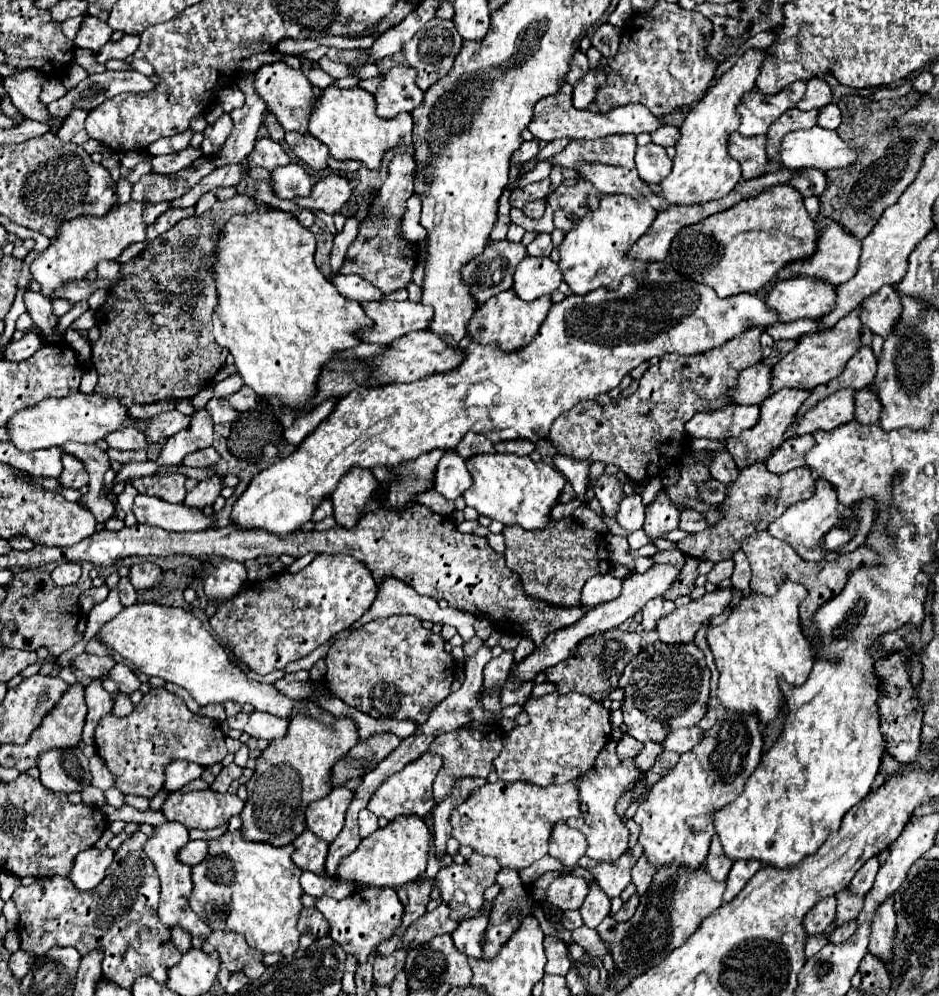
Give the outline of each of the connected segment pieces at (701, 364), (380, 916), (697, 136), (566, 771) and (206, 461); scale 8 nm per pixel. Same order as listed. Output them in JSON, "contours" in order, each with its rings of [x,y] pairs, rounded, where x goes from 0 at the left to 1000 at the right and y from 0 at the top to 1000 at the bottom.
{"contours":[[[[800,328],[785,336],[785,340],[776,340],[776,344],[759,348],[759,352],[747,356],[708,356],[700,366],[693,366],[687,372],[681,383],[681,391],[672,399],[659,399],[646,407],[638,407],[636,403],[614,405],[610,411],[591,421],[585,441],[597,457],[627,461],[629,465],[638,461],[646,467],[659,467],[674,485],[689,485],[702,475],[702,465],[704,473],[710,469],[708,459],[714,460],[729,453],[725,459],[723,485],[719,489],[708,489],[715,501],[729,511],[727,499],[744,501],[742,489],[757,481],[757,477],[751,467],[742,467],[734,461],[738,453],[729,447],[727,427],[742,413],[757,413],[776,407],[772,393],[785,385],[785,379],[793,368],[804,366],[810,360],[808,338],[810,330]]],[[[380,893],[372,901],[359,905],[353,901],[340,901],[335,911],[344,917],[344,921],[353,929],[350,941],[361,947],[361,951],[367,957],[374,957],[382,963],[382,967],[389,967],[393,957],[412,941],[419,939],[419,935],[425,931],[429,921],[429,907],[423,901],[421,893]]],[[[798,49],[768,79],[751,93],[751,97],[734,111],[727,126],[723,128],[725,138],[721,140],[721,154],[717,158],[715,174],[704,182],[702,196],[712,206],[740,206],[768,200],[781,192],[789,180],[789,168],[774,154],[774,138],[787,128],[787,115],[783,105],[789,101],[789,95],[804,87],[808,67],[815,59],[815,51]]],[[[585,696],[565,700],[557,712],[563,718],[561,728],[536,734],[536,752],[525,762],[527,774],[536,784],[561,784],[568,788],[604,786],[634,768],[634,760],[651,742],[651,716],[619,696]]],[[[223,449],[223,451],[214,451],[210,455],[199,457],[193,465],[199,467],[199,469],[225,469],[231,463],[233,463],[233,455],[227,449]]]]}

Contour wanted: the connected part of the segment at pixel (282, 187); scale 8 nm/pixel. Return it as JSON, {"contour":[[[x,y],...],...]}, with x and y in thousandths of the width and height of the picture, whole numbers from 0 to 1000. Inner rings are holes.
{"contour":[[[308,164],[289,172],[289,190],[297,200],[314,200],[329,196],[333,188],[331,176],[316,164]]]}

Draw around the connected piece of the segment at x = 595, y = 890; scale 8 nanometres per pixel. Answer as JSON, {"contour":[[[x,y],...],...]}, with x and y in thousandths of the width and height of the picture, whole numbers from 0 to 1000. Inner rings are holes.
{"contour":[[[636,887],[627,891],[627,899],[617,913],[622,929],[635,933],[641,924],[649,919],[649,901],[638,893]]]}

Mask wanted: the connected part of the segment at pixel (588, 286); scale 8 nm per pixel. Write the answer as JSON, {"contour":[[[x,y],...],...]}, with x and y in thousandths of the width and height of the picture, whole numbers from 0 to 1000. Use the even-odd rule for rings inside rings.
{"contour":[[[642,196],[638,208],[627,212],[627,216],[623,216],[610,232],[602,234],[602,240],[595,246],[595,270],[600,272],[600,280],[608,294],[625,296],[638,288],[655,290],[666,276],[685,280],[689,264],[670,260],[666,254],[693,228],[698,218],[700,212],[695,212],[695,208],[687,202],[678,202],[668,196]]]}

